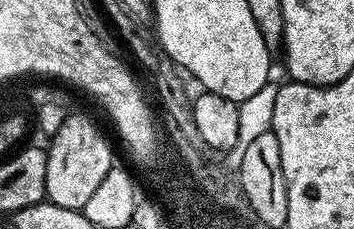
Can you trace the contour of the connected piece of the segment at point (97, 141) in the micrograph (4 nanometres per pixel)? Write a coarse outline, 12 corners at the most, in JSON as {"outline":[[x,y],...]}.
{"outline":[[69,114],[47,148],[47,202],[79,211],[114,166],[107,137]]}

